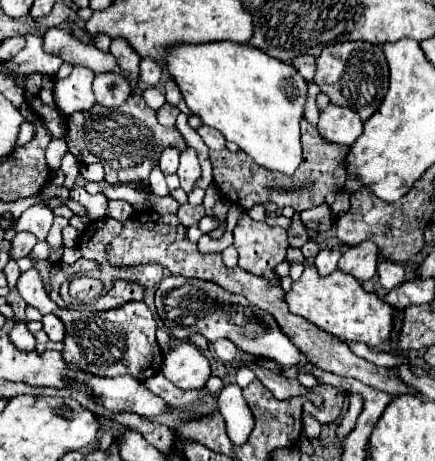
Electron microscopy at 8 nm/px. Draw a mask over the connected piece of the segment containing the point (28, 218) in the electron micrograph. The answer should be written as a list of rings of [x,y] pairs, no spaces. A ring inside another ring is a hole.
[[[36,204],[36,206],[30,206],[28,210],[22,212],[22,216],[16,222],[16,232],[26,230],[26,232],[32,232],[38,240],[46,240],[52,220],[54,220],[52,210],[44,208],[42,204]]]

